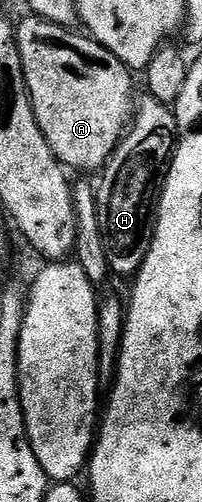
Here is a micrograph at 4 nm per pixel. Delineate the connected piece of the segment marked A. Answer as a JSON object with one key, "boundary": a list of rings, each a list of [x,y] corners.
{"boundary":[[[27,17],[18,22],[16,39],[38,128],[65,167],[99,171],[134,117],[133,71],[87,33]]]}

